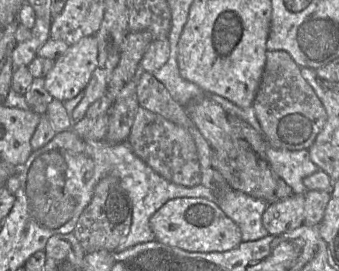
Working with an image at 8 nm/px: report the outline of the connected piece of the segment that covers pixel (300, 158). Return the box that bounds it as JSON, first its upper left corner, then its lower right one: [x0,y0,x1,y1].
[266,143,319,195]

